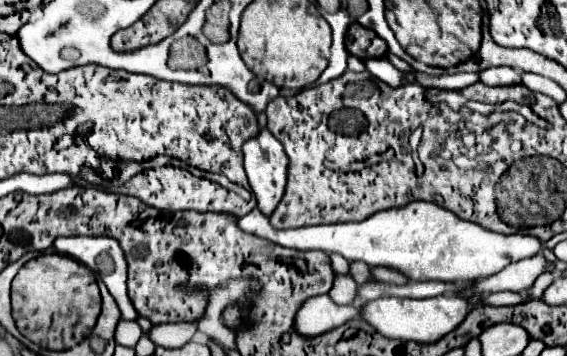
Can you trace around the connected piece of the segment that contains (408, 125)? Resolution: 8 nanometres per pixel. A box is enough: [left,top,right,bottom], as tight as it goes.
[266,71,518,233]

